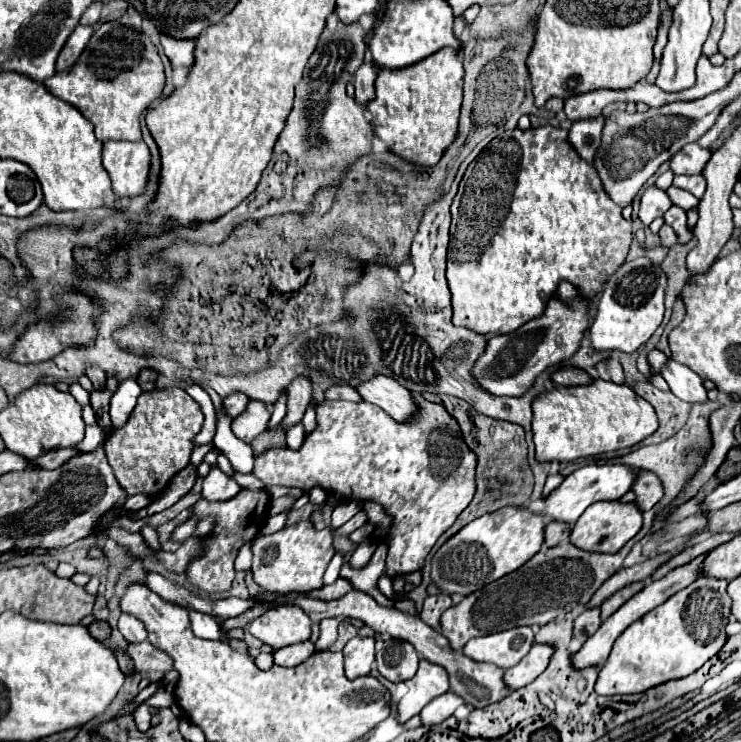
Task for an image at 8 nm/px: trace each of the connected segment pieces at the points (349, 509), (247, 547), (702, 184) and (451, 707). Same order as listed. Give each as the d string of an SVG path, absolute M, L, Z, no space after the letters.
M346 501L346 503L338 505L338 507L334 507L330 527L332 527L332 529L342 527L342 525L344 525L344 523L346 523L358 509L360 509L360 503L356 503L356 501Z
M258 533L248 541L248 543L244 543L242 545L242 549L238 551L238 557L236 557L236 561L234 561L234 569L236 571L246 571L248 567L250 567L250 555L252 555L252 543L256 541L256 537L258 537Z
M674 175L674 181L672 181L674 187L680 187L680 189L686 189L690 191L694 197L702 197L704 191L706 191L706 181L702 175Z
M446 691L444 695L432 699L432 703L428 703L428 705L422 709L422 713L420 713L422 723L424 723L424 725L442 723L442 721L448 719L448 717L456 711L456 707L460 707L460 705L464 705L464 699L458 697L454 691Z

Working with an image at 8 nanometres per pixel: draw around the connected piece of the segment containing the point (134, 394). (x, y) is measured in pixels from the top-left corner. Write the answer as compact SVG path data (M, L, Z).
M128 377L128 379L120 381L118 391L114 393L112 403L110 403L110 417L112 417L112 425L116 429L128 421L140 393L142 393L142 389L136 383L136 377Z

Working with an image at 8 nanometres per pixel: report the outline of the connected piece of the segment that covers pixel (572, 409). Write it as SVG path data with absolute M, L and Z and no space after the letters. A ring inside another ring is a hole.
M594 379L590 385L560 387L542 393L532 403L532 439L536 445L536 461L574 461L580 457L592 457L606 451L632 447L652 435L658 429L658 419L650 403L638 397L630 387L616 385L604 379Z

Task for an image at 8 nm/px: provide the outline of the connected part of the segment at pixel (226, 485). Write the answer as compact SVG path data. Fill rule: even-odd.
M214 467L208 477L204 477L204 483L202 483L202 497L208 499L208 501L228 501L232 499L242 487L226 477L218 467Z

